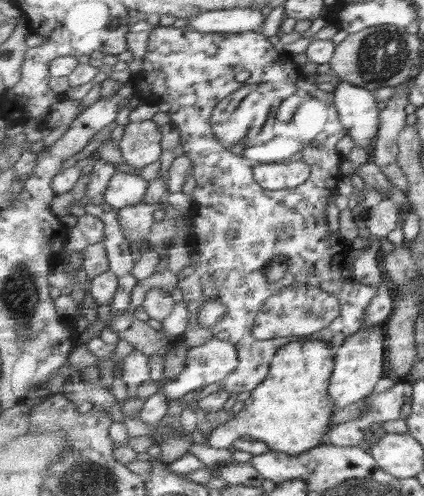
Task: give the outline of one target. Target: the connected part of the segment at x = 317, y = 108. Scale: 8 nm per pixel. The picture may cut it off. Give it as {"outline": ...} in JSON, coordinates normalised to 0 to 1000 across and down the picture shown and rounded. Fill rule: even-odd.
{"outline":[[[446,52],[439,54],[375,54],[361,58],[356,63],[354,75],[349,79],[349,103],[340,113],[340,139],[311,157],[311,163],[321,169],[323,194],[330,196],[330,208],[337,212],[347,212],[356,206],[382,206],[399,208],[406,214],[403,234],[406,244],[422,258],[422,264],[429,268],[429,292],[434,298],[434,306],[441,315],[448,315],[458,323],[458,355],[462,359],[465,377],[455,395],[460,399],[465,415],[455,419],[453,438],[455,452],[460,460],[455,466],[467,476],[467,504],[472,518],[469,530],[465,534],[450,536],[448,532],[432,542],[422,556],[422,581],[434,587],[434,601],[429,607],[432,625],[446,629],[450,633],[450,643],[446,645],[443,659],[439,667],[427,677],[427,685],[434,685],[441,696],[453,702],[476,698],[479,694],[488,694],[509,681],[519,681],[521,685],[540,685],[554,700],[564,704],[566,716],[566,736],[535,760],[498,778],[472,784],[469,788],[455,788],[443,796],[434,798],[425,808],[432,819],[439,819],[443,810],[453,808],[472,808],[486,804],[495,794],[521,790],[526,786],[538,786],[540,790],[583,790],[583,786],[599,788],[608,778],[616,778],[623,770],[627,770],[630,760],[637,756],[637,742],[642,732],[646,730],[649,718],[656,718],[663,702],[649,702],[649,694],[639,690],[613,690],[608,681],[599,679],[599,661],[606,651],[606,637],[611,627],[623,623],[625,611],[656,589],[677,581],[677,577],[686,577],[686,571],[696,571],[698,567],[710,567],[710,571],[724,571],[733,577],[745,577],[759,581],[762,585],[783,589],[792,593],[804,607],[807,627],[804,637],[795,641],[790,651],[781,651],[781,657],[764,661],[757,665],[757,673],[738,673],[733,681],[738,688],[767,688],[785,696],[795,706],[804,704],[804,698],[814,694],[814,688],[835,673],[842,673],[851,667],[858,657],[863,657],[863,637],[870,625],[870,619],[877,615],[877,607],[887,603],[892,595],[892,579],[877,579],[870,575],[861,575],[849,571],[842,565],[816,565],[807,554],[807,544],[816,532],[818,520],[823,520],[823,512],[828,512],[828,498],[823,492],[814,492],[814,488],[804,488],[804,480],[790,478],[790,474],[781,474],[781,460],[776,460],[776,444],[771,442],[771,417],[776,415],[776,397],[785,389],[790,389],[800,379],[800,369],[804,367],[807,357],[807,339],[804,329],[811,317],[795,302],[795,294],[800,294],[800,286],[814,278],[814,274],[823,272],[823,262],[814,258],[802,242],[802,228],[795,222],[792,206],[790,206],[790,188],[771,188],[762,181],[752,181],[750,173],[738,165],[729,163],[724,151],[712,147],[712,135],[696,129],[696,121],[691,121],[691,111],[679,105],[653,103],[651,89],[644,89],[634,75],[618,69],[613,60],[606,63],[587,63],[587,65],[566,65],[566,67],[531,67],[531,65],[469,65],[467,60],[455,60]],[[585,143],[592,147],[592,155],[578,165],[564,165],[559,161],[559,149],[564,145]],[[590,169],[597,171],[590,188],[583,192],[575,190],[578,171]],[[571,185],[575,190],[573,202],[566,210],[554,218],[542,218],[542,208],[531,220],[531,224],[521,230],[519,248],[512,246],[512,254],[502,258],[502,250],[498,250],[498,238],[502,238],[502,226],[507,226],[507,218],[512,218],[512,210],[521,206],[521,202],[531,202],[535,194],[547,190],[552,194],[559,188]],[[691,315],[691,323],[719,323],[736,335],[736,353],[731,361],[710,375],[700,379],[670,379],[667,383],[634,383],[623,375],[616,375],[613,367],[606,367],[601,359],[599,339],[604,337],[606,327],[611,333],[616,329],[642,329],[642,327],[667,327],[667,323],[682,323]],[[495,605],[519,605],[538,617],[540,629],[531,635],[531,641],[509,653],[502,661],[483,661],[476,659],[472,645],[472,629],[476,617],[493,609]]]}

